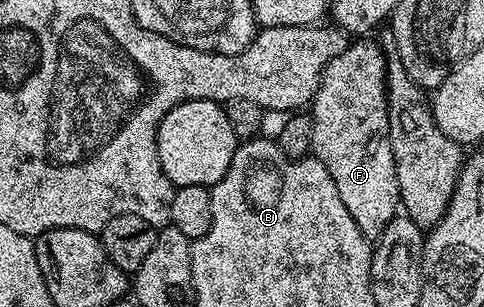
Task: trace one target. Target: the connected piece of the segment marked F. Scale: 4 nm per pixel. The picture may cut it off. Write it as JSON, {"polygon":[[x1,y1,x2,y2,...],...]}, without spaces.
{"polygon":[[319,86,309,105,313,120,311,152,329,170,329,178,353,214,353,222,369,238,377,238,400,211,399,183,391,153,387,96,361,94,361,86]]}

